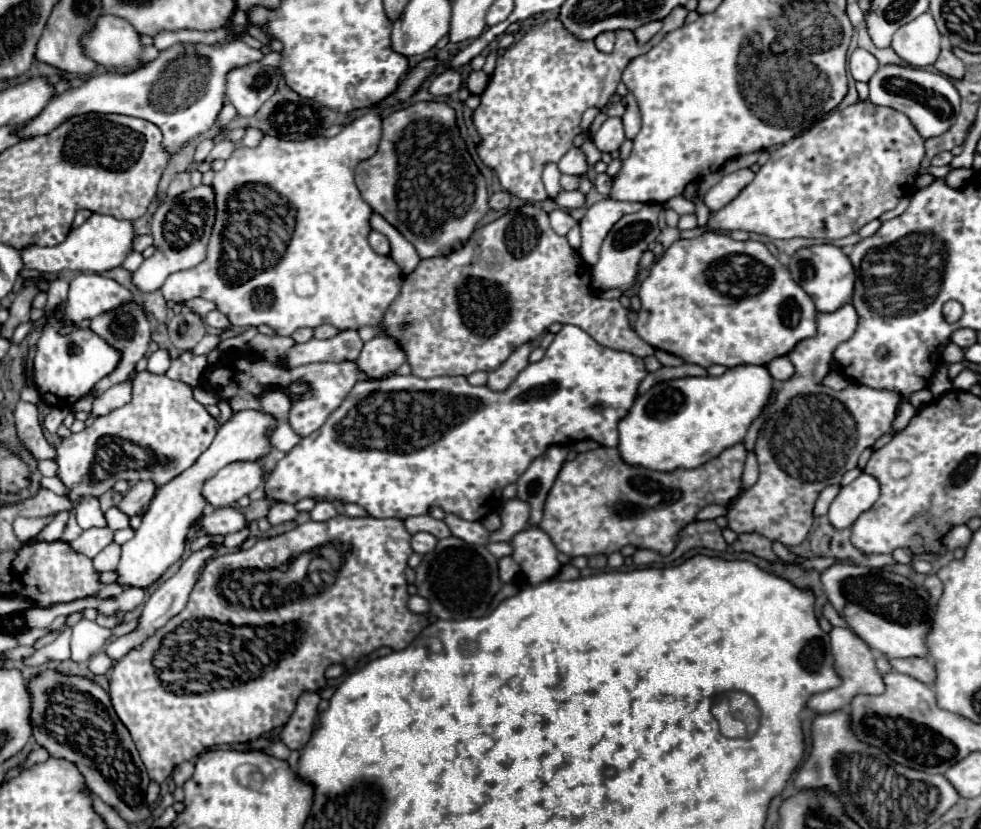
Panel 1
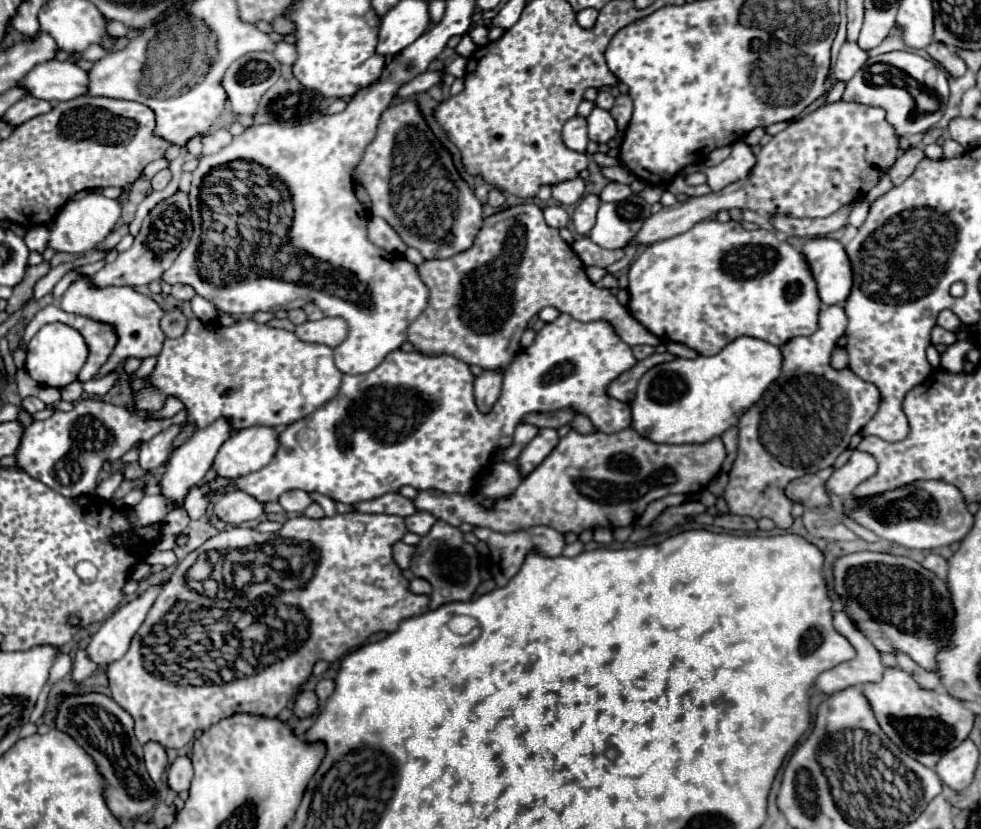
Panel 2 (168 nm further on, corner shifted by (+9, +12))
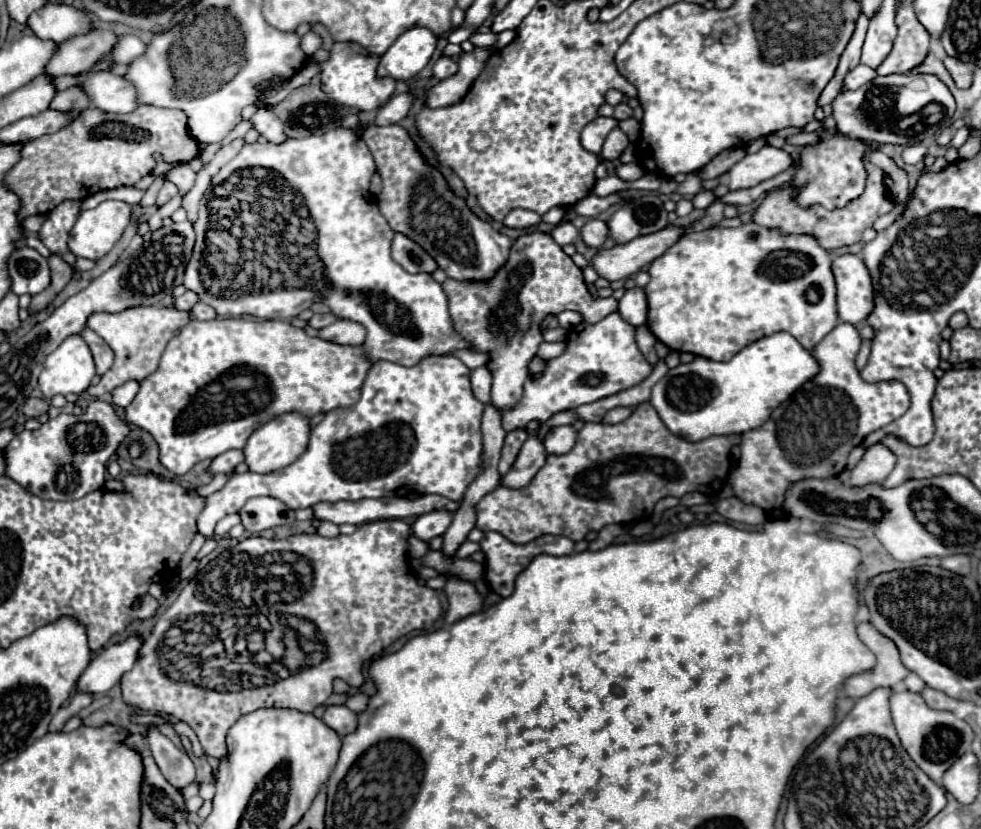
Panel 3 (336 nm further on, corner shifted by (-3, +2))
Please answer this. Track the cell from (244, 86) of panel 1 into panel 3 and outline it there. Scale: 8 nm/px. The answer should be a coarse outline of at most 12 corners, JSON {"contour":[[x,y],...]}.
{"contour":[[271,103],[259,105],[251,117],[267,141],[281,143],[283,133],[281,119],[273,113]]}

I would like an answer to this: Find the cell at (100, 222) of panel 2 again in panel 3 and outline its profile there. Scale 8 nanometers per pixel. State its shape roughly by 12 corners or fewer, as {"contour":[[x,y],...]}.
{"contour":[[103,201],[71,229],[75,257],[101,259],[129,225],[131,207]]}

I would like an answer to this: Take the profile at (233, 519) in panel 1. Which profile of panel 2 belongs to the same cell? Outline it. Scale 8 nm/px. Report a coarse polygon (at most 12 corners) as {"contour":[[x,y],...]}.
{"contour":[[245,491],[213,499],[221,521],[241,525],[265,513],[263,503]]}

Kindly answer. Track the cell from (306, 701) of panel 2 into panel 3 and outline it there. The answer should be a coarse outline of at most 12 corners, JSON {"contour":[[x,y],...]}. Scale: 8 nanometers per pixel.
{"contour":[[327,707],[321,719],[339,737],[357,727],[357,713]]}

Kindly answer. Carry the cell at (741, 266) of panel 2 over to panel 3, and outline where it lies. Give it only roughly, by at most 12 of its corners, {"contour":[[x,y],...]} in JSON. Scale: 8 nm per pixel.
{"contour":[[757,223],[649,265],[647,327],[729,361],[839,323],[831,255]]}

